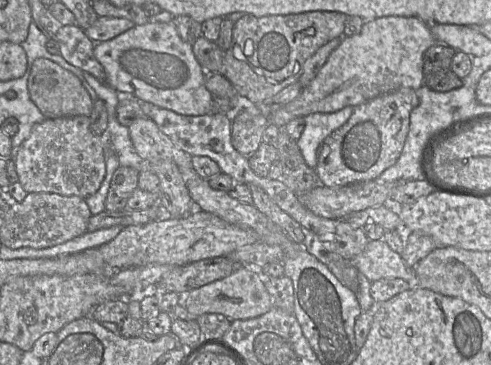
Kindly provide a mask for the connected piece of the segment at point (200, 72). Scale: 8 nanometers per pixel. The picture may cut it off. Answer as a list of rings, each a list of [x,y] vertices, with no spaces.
[[[150,19],[144,25],[135,25],[113,39],[95,43],[94,56],[105,70],[106,84],[122,96],[132,95],[138,100],[186,116],[206,115],[214,110],[215,99],[205,87],[204,69],[193,53],[193,45],[181,39],[171,22],[162,23]]]

